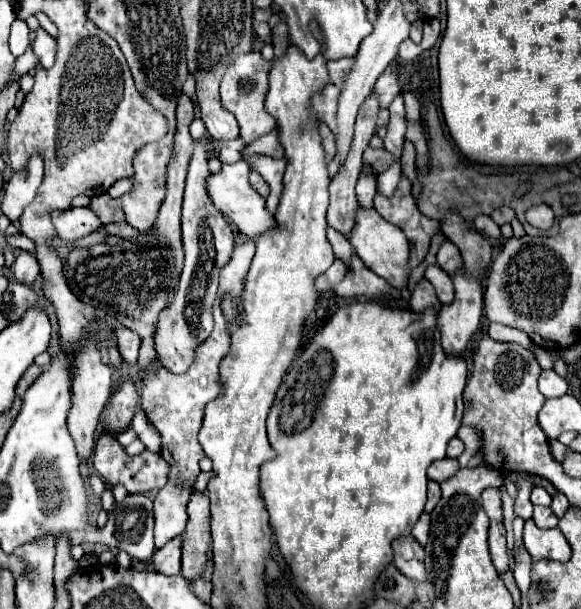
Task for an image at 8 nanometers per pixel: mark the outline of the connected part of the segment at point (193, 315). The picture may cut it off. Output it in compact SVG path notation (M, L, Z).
M207 141L195 143L195 153L189 165L187 185L185 185L185 197L183 197L183 213L181 213L181 239L183 239L183 251L185 251L185 263L181 271L181 287L177 287L177 293L173 301L159 313L159 319L155 323L155 351L161 361L161 365L171 373L185 373L193 359L195 349L211 335L213 331L213 301L217 297L217 285L219 285L219 271L229 263L233 253L233 233L227 225L225 217L213 209L213 203L209 201L209 195L205 193L205 177L211 173L207 169Z

